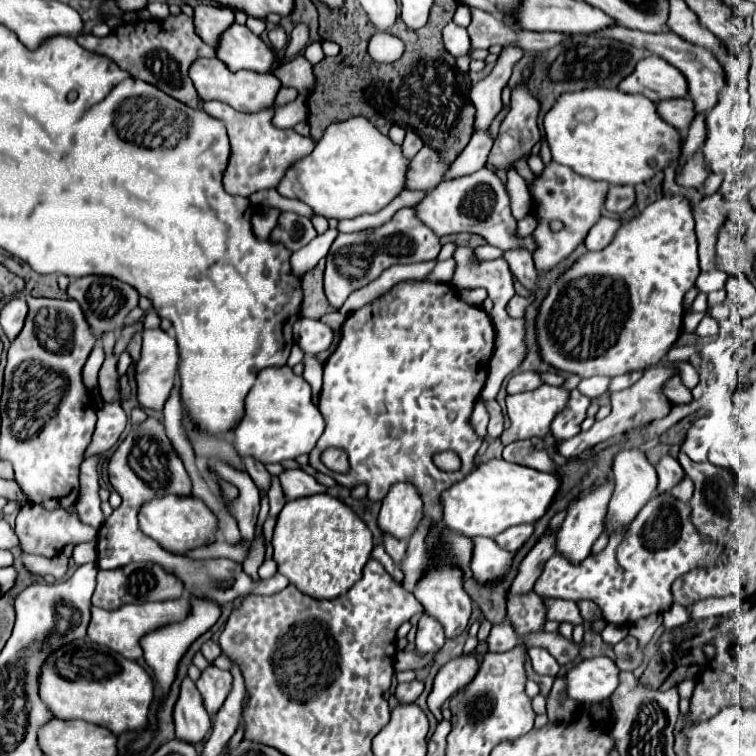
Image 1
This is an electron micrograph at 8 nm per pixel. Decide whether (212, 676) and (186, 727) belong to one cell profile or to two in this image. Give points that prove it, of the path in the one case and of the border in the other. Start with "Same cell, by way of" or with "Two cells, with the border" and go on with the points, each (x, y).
Two cells, with the border (196, 683), (197, 689), (201, 694), (205, 709), (210, 713), (210, 716)

